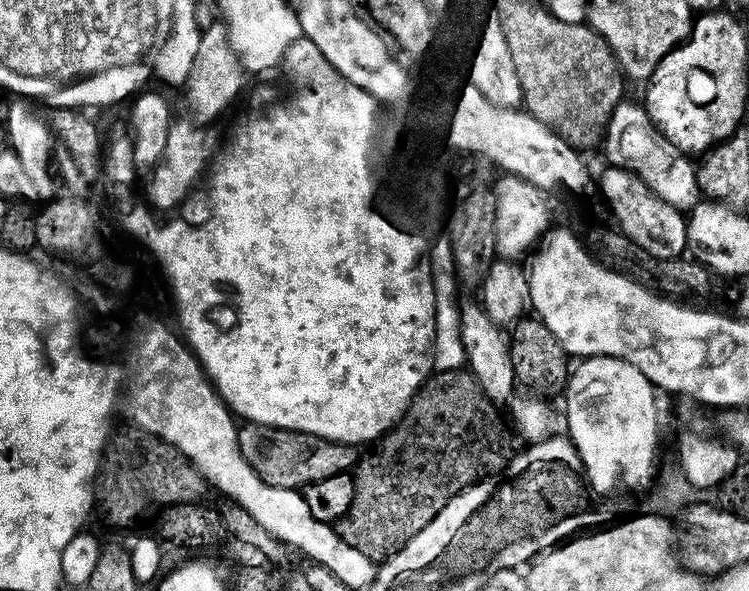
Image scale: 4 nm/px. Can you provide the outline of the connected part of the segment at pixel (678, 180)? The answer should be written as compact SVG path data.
M619 104L610 121L611 127L620 128L608 136L609 142L612 143L608 152L616 159L613 161L619 162L630 172L639 173L642 170L644 181L658 194L658 198L662 198L670 206L681 210L695 209L702 200L702 193L696 181L697 165L691 164L687 155L677 152L667 138L653 130L652 119L641 105L639 108L636 104L627 104Z

